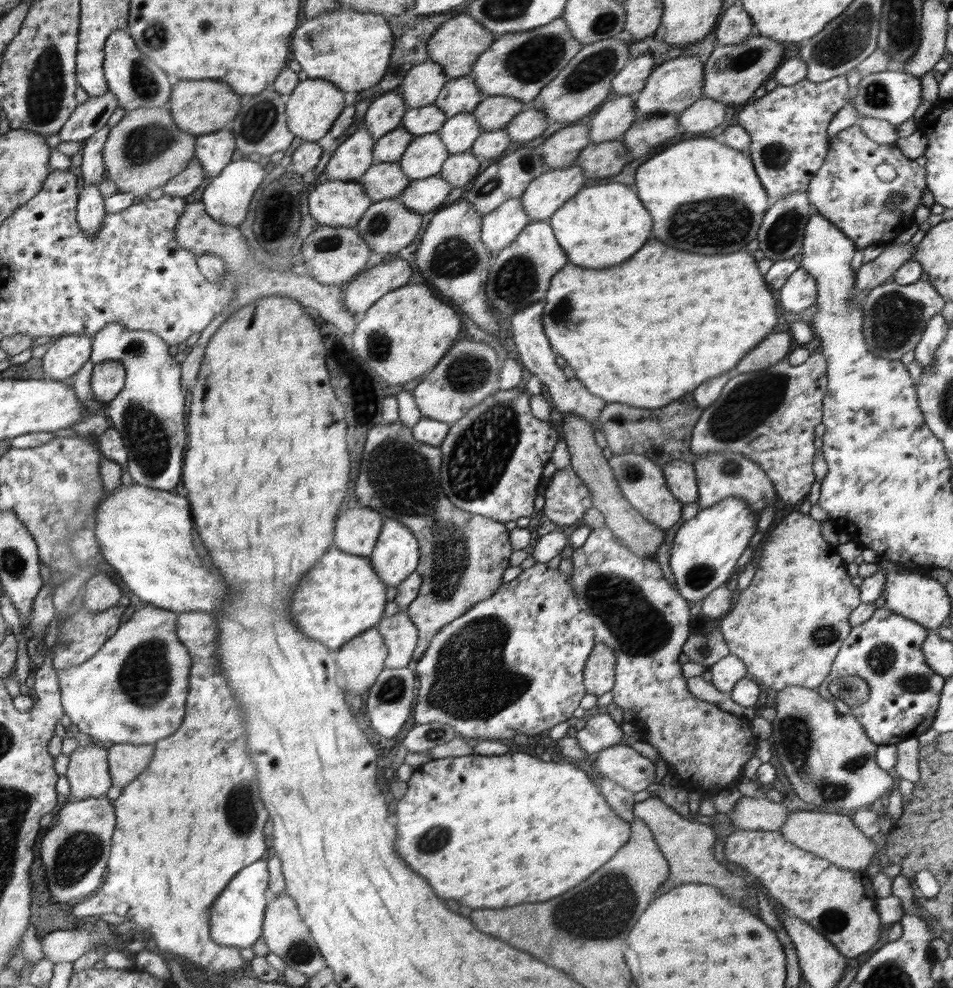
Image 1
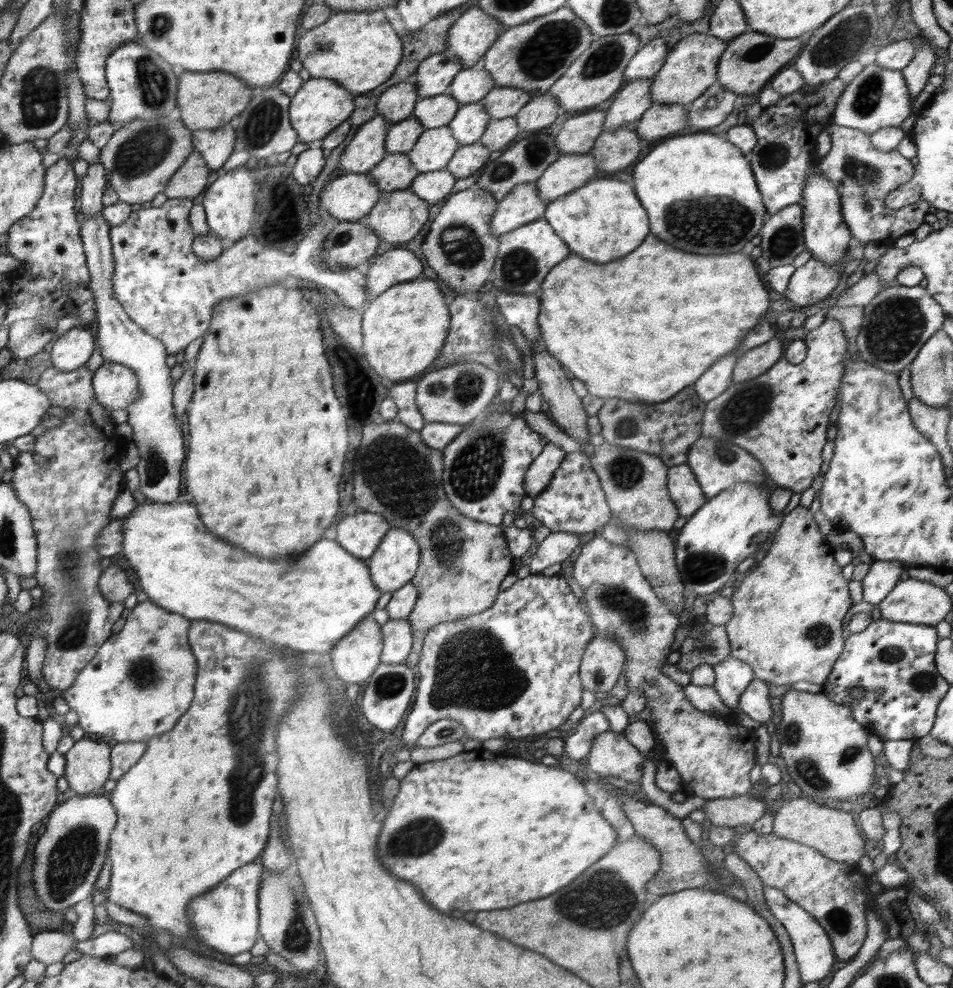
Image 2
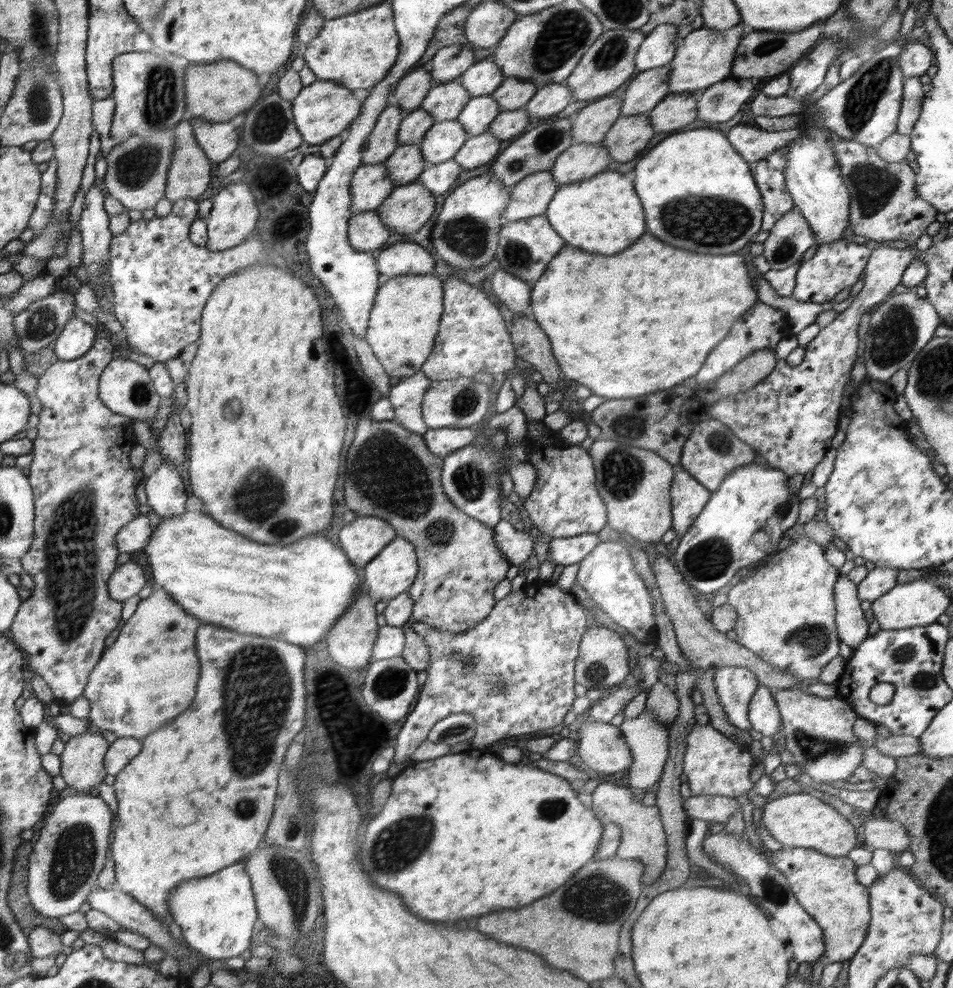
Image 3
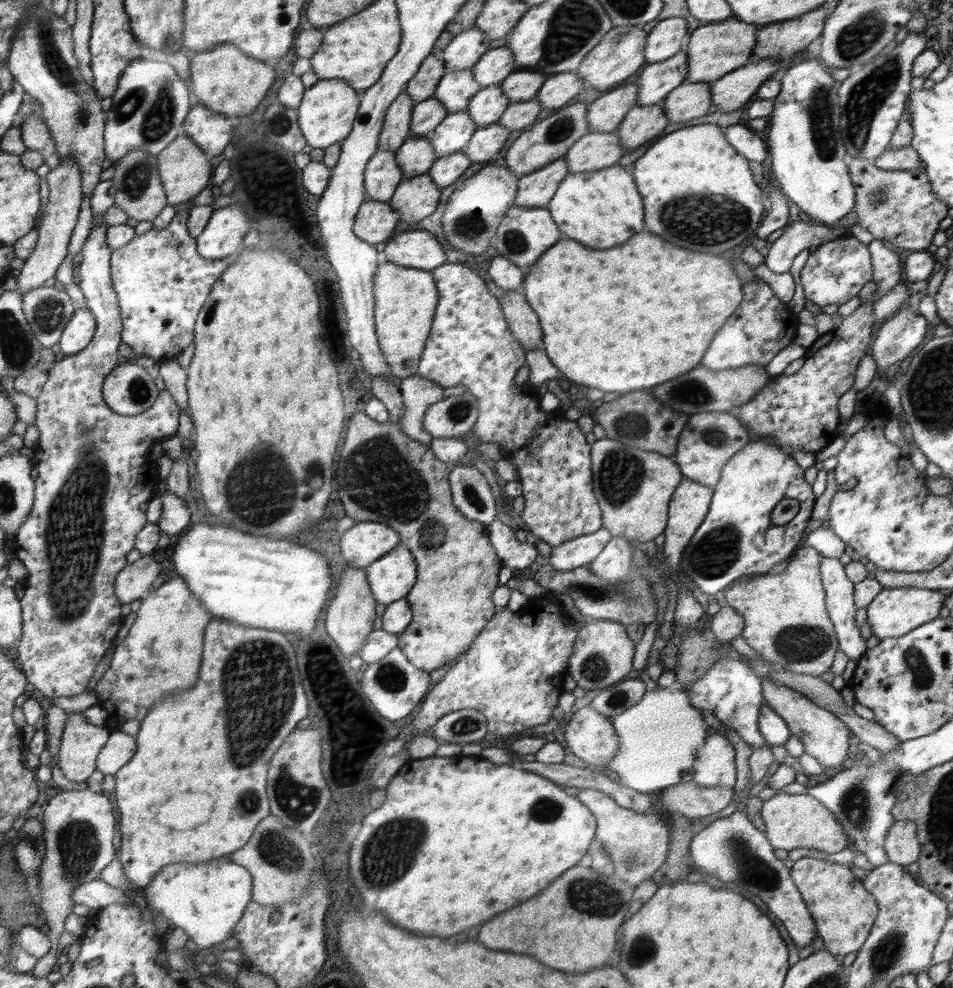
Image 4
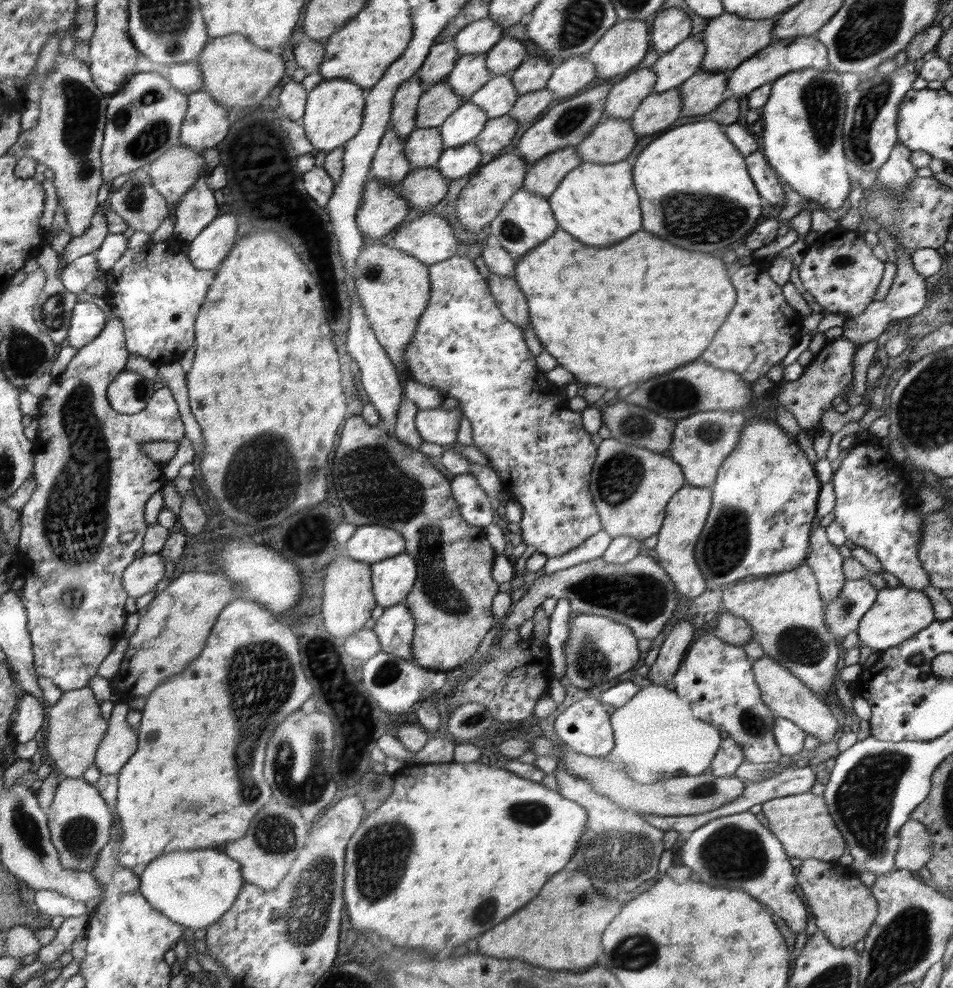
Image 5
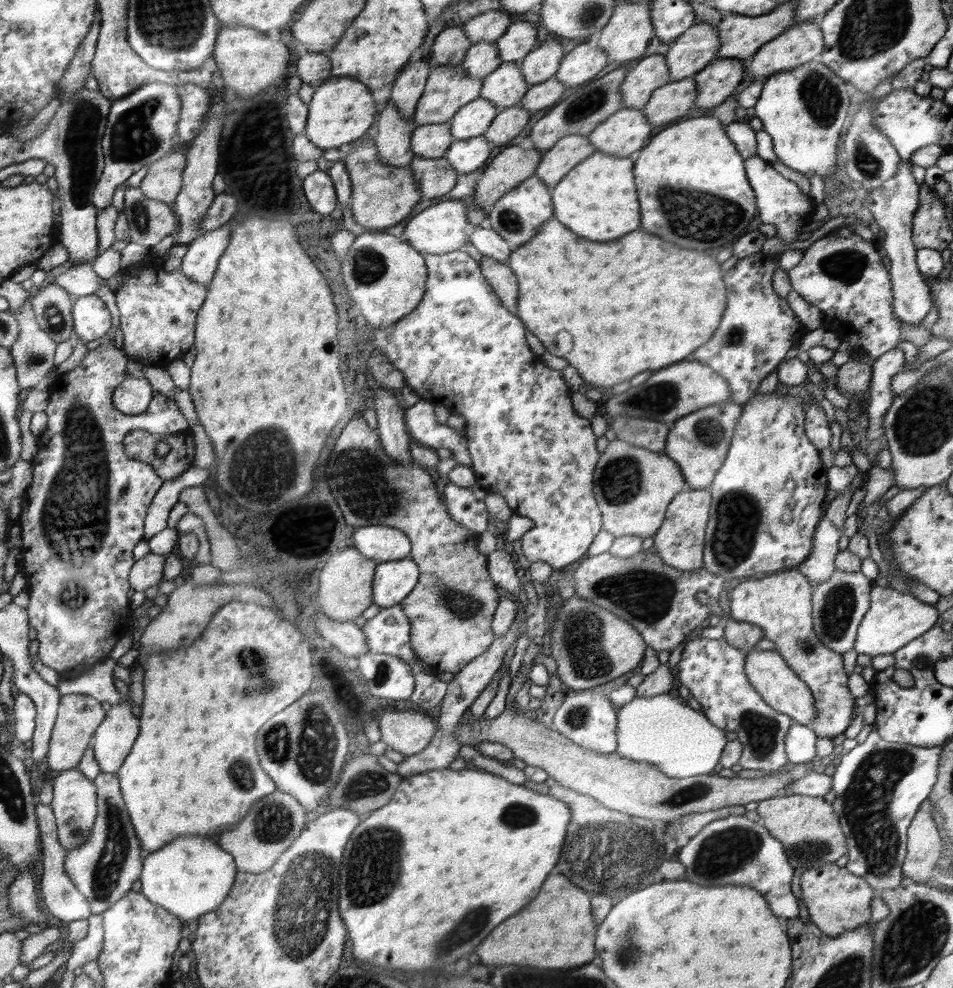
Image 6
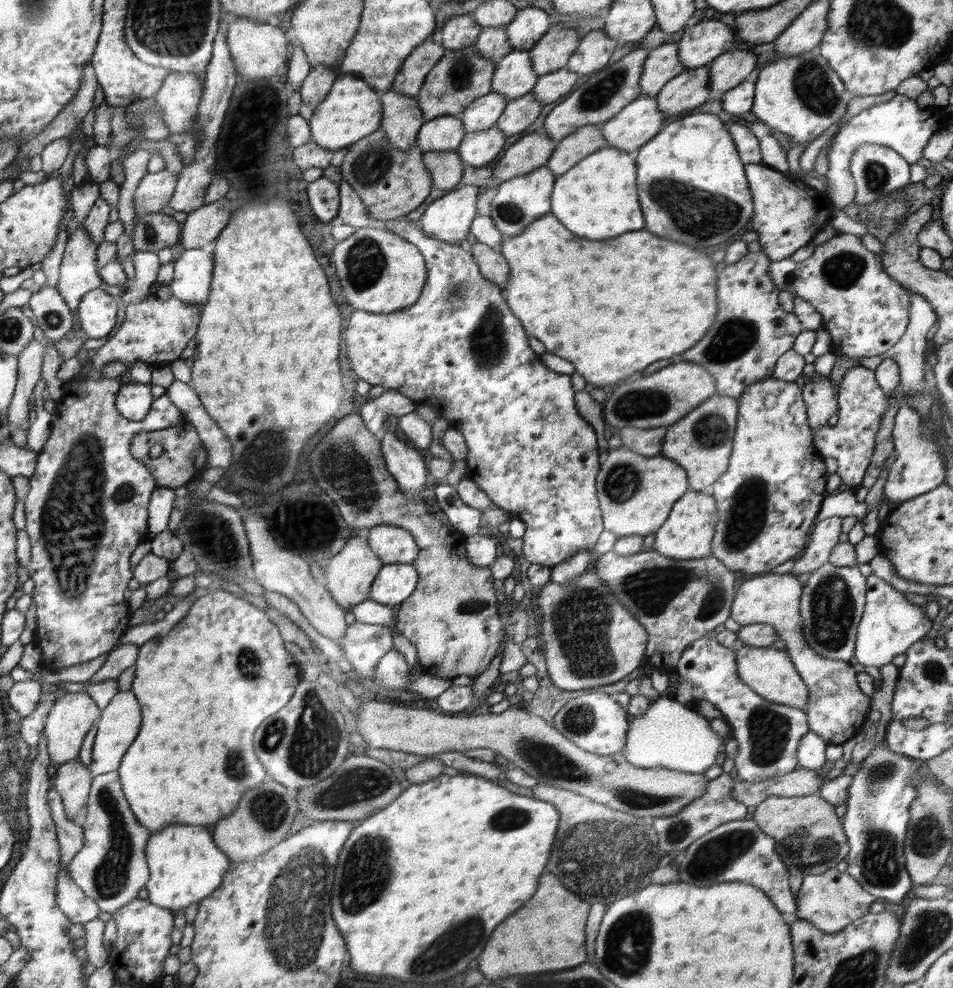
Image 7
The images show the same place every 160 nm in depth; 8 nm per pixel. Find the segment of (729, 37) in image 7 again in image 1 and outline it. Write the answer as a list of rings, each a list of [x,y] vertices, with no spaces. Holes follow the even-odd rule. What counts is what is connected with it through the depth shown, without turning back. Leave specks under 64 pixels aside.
[[[618,96],[602,104],[598,113],[588,123],[590,143],[603,143],[620,138],[635,121],[635,96]]]

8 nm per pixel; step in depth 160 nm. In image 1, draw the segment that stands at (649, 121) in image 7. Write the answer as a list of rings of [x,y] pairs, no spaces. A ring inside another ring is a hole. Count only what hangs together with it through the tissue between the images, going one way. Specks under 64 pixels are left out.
[[[576,164],[551,170],[532,180],[520,196],[531,222],[548,221],[564,202],[583,189],[585,181],[584,171]]]

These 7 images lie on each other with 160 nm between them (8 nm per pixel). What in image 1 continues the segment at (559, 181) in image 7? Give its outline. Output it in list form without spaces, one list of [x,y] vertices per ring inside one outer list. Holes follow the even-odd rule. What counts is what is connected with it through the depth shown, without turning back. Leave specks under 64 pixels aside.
[[[618,182],[583,187],[552,214],[548,223],[568,262],[591,269],[624,262],[638,252],[652,234],[652,218],[640,198],[628,186]]]

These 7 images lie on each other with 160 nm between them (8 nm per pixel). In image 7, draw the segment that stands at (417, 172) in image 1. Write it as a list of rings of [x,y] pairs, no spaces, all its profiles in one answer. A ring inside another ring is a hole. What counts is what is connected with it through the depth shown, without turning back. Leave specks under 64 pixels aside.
[[[490,92],[474,100],[460,114],[465,132],[478,132],[496,126],[507,102],[508,98],[504,94],[496,94],[496,92]]]

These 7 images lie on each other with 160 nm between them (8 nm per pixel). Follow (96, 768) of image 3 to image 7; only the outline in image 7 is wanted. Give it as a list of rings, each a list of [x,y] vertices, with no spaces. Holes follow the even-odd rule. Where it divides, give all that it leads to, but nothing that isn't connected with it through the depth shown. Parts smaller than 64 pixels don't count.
[[[85,692],[62,694],[48,713],[43,735],[47,740],[47,748],[50,758],[54,760],[56,766],[64,764],[72,758],[78,756],[80,744],[86,736],[86,732],[92,728],[92,724],[100,718],[100,707]]]

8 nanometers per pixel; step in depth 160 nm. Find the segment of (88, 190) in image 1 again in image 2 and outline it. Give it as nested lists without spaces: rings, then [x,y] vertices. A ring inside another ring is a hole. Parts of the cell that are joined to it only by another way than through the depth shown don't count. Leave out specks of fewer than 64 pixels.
[[[99,212],[92,216],[84,217],[82,223],[82,240],[85,241],[85,251],[88,257],[89,276],[92,278],[89,287],[96,297],[98,336],[97,343],[104,361],[128,365],[137,374],[139,380],[139,398],[131,404],[128,411],[128,424],[132,426],[134,437],[131,440],[138,448],[140,461],[136,465],[138,476],[140,476],[140,492],[146,496],[147,500],[154,502],[174,502],[180,494],[180,482],[182,482],[182,464],[187,458],[184,450],[184,438],[180,432],[180,422],[174,418],[174,408],[172,408],[172,378],[170,378],[170,368],[166,366],[165,344],[161,340],[150,336],[141,325],[136,324],[124,312],[123,306],[115,299],[113,293],[113,274],[115,271],[115,260],[112,251],[112,238],[110,232],[112,225]]]

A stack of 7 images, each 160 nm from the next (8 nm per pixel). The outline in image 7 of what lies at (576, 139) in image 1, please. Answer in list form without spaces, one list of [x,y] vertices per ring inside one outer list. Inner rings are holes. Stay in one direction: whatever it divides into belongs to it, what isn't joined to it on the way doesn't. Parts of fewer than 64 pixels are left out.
[[[678,43],[662,44],[648,53],[646,63],[640,75],[640,96],[654,98],[661,88],[672,78],[685,71],[682,62],[678,60]]]

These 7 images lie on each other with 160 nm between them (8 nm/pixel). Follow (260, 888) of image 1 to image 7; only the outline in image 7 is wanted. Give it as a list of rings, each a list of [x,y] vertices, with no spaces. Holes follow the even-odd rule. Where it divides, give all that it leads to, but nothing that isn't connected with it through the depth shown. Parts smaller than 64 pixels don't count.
[[[168,824],[162,832],[150,835],[145,855],[150,871],[145,884],[148,900],[162,908],[181,911],[216,891],[232,863],[225,852],[214,846],[210,832],[202,825]]]

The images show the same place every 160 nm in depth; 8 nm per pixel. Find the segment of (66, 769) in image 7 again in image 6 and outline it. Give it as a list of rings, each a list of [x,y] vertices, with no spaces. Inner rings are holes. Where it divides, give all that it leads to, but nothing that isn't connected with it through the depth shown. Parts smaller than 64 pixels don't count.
[[[70,769],[59,774],[52,774],[54,798],[51,803],[57,835],[60,844],[66,852],[81,847],[92,835],[93,824],[97,818],[97,786],[88,779],[79,769]]]

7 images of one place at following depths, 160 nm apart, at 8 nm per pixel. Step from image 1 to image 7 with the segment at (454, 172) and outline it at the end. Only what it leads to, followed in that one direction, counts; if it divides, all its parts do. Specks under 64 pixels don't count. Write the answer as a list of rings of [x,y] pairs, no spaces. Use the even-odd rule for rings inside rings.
[[[530,93],[511,101],[508,100],[504,112],[502,112],[497,120],[496,127],[506,137],[520,134],[539,117],[542,106],[544,105],[540,104]]]

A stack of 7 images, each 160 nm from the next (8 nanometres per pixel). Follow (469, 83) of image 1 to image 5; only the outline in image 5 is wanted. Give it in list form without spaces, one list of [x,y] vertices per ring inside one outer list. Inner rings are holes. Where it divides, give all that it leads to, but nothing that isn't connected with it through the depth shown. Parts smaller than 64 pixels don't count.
[[[507,34],[488,52],[486,68],[492,76],[508,76],[528,57],[526,46]]]

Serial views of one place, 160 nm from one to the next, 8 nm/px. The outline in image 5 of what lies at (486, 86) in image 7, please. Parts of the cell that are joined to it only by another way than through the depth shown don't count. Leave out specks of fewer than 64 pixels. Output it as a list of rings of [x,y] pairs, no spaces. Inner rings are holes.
[[[445,80],[436,83],[421,97],[417,109],[417,129],[440,127],[448,116],[464,104],[462,96],[458,96]]]

